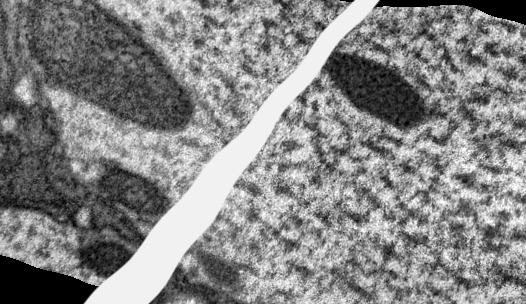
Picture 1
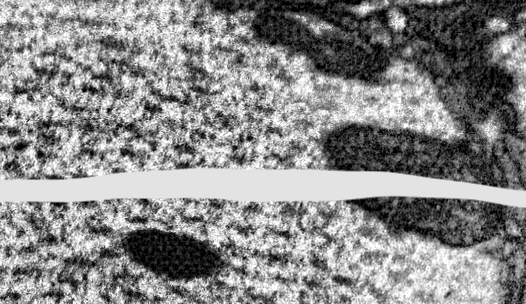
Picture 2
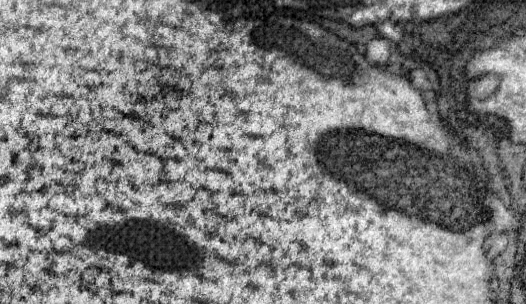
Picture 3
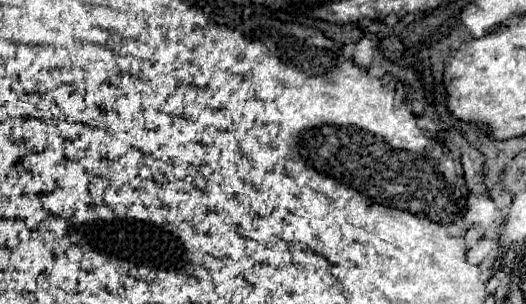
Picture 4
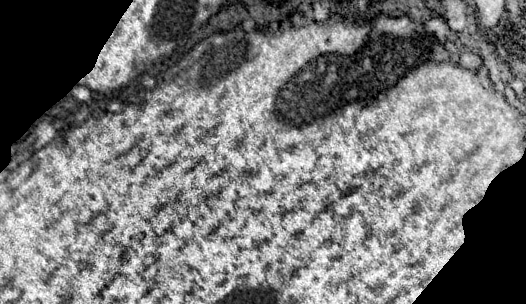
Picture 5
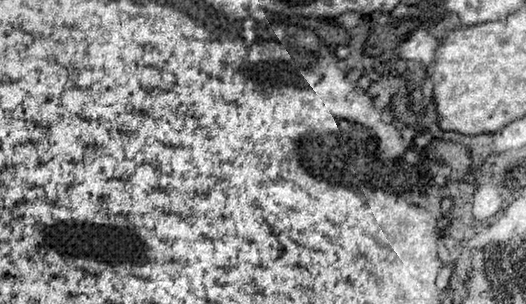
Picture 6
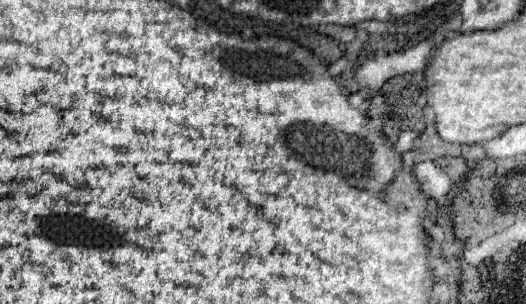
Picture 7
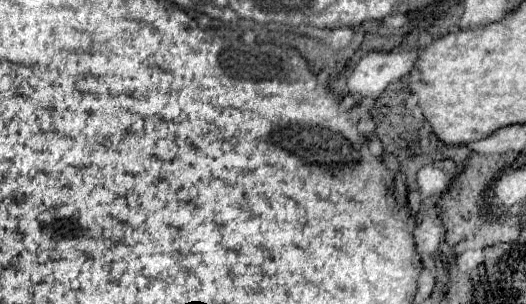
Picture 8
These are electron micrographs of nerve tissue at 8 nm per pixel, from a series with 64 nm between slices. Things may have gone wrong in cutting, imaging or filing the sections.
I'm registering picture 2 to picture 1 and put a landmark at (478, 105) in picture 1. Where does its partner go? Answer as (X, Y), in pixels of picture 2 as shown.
(91, 277)

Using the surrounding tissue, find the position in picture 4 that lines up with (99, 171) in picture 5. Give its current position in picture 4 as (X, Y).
(134, 36)

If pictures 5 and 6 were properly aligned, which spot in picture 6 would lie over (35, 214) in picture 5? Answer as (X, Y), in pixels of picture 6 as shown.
(74, 27)

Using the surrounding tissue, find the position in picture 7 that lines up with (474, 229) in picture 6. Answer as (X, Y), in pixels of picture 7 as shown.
(479, 238)

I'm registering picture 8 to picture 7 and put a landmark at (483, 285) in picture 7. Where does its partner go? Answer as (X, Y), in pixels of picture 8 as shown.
(483, 285)

